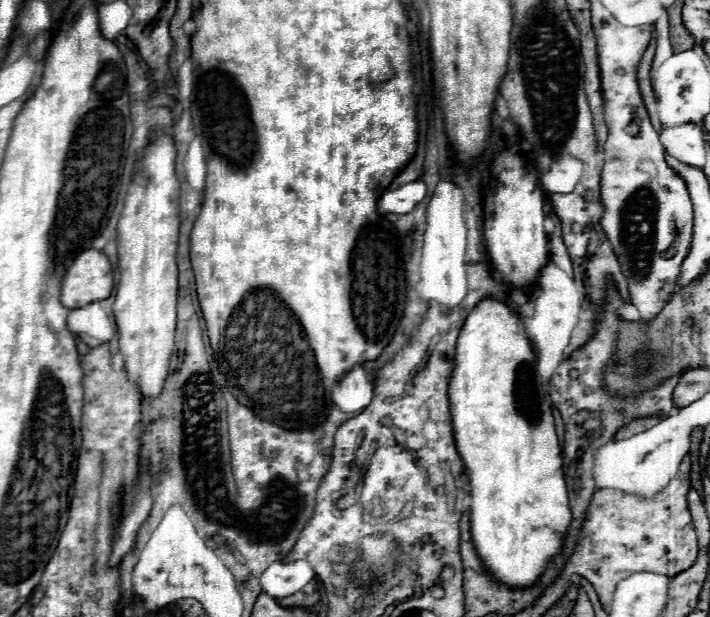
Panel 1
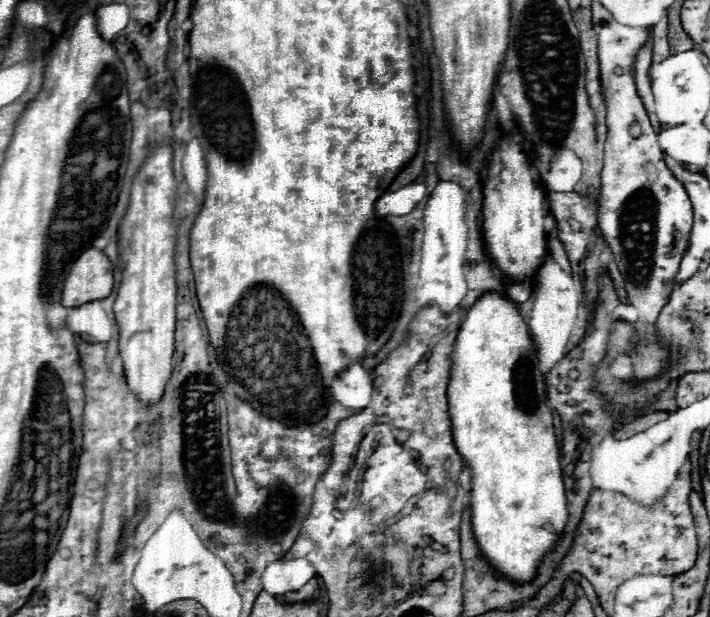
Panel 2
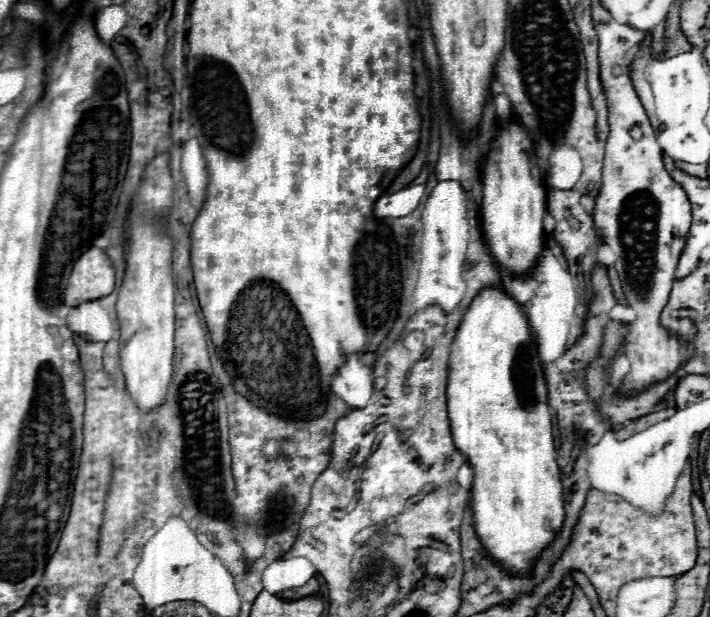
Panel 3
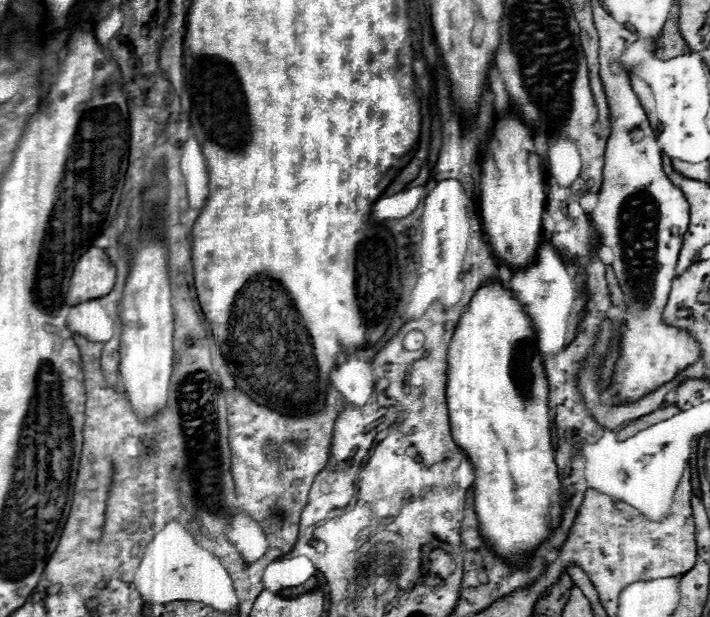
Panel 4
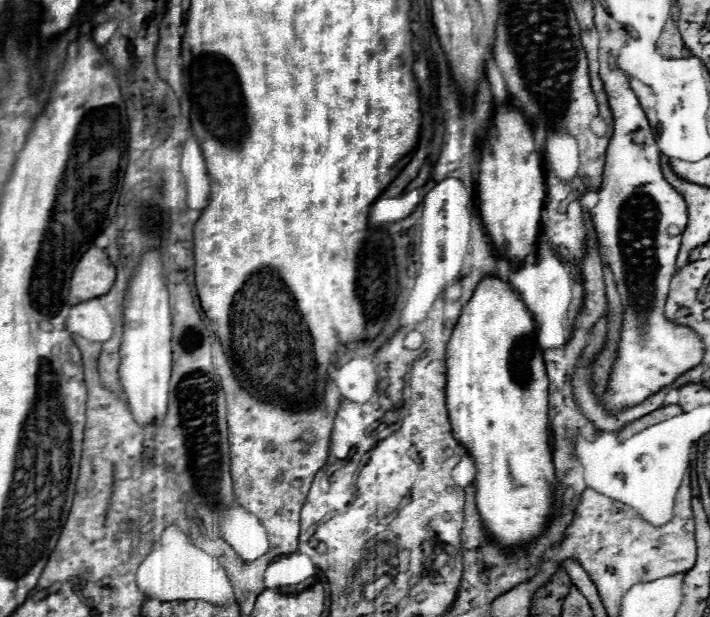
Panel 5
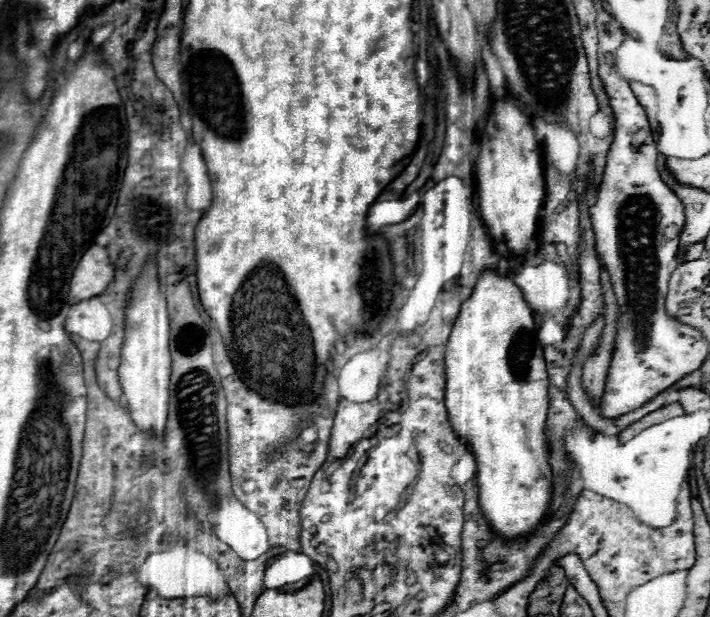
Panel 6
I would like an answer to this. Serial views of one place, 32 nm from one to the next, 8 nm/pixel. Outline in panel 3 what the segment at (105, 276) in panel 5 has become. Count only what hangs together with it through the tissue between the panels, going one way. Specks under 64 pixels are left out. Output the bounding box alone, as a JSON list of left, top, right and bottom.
[64,248,114,306]

